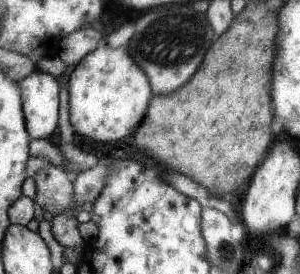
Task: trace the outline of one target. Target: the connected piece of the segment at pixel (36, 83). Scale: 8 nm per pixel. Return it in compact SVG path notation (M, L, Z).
M37 67L17 81L22 98L25 128L29 137L46 139L56 129L58 117L58 83L52 75Z

